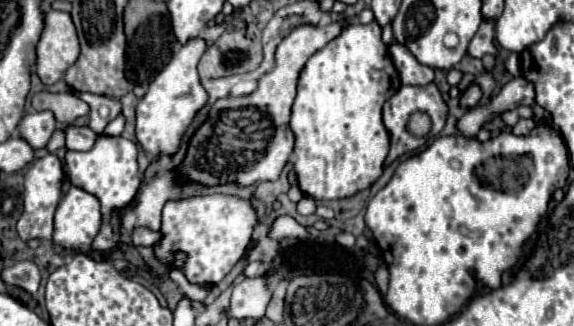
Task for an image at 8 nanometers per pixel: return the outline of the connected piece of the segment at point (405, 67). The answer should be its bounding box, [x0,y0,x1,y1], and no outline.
[389,40,433,86]

